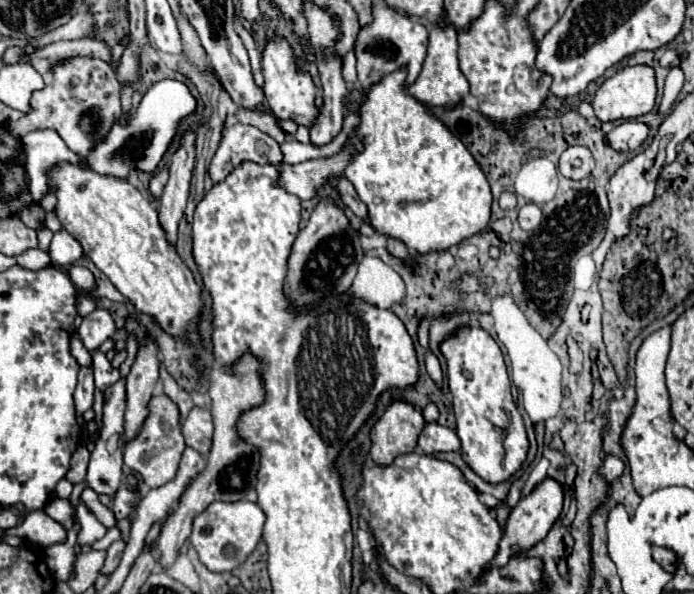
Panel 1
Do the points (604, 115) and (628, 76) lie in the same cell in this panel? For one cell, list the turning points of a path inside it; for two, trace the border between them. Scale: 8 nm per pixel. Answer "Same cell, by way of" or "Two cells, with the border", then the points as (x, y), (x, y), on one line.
Same cell, by way of (610, 88)

